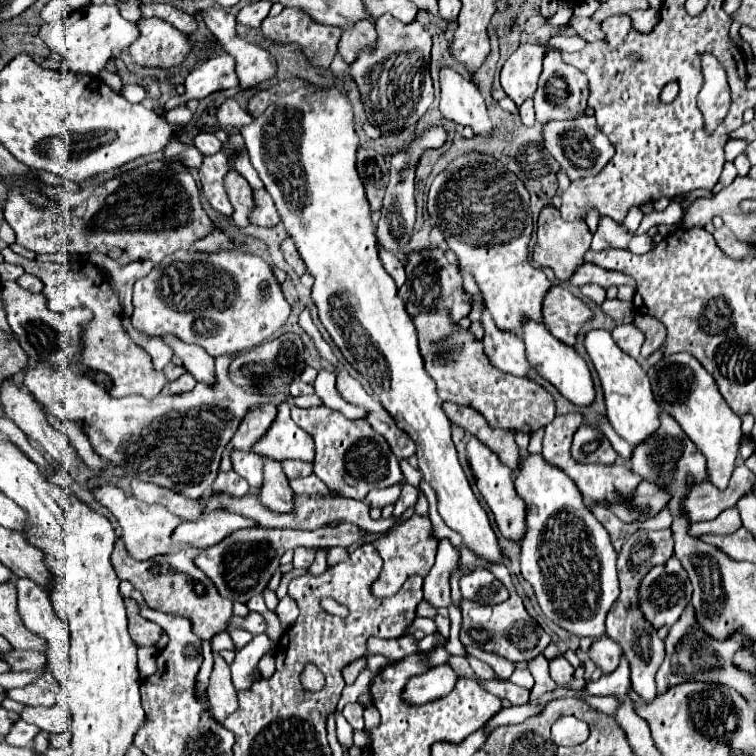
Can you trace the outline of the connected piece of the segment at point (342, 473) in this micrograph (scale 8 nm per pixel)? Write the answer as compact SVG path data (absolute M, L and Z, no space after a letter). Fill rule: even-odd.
M291 407L291 417L293 421L313 437L315 441L315 475L327 485L329 493L339 495L339 497L349 497L349 499L365 499L365 495L371 489L383 489L383 487L391 487L403 481L403 473L399 467L397 457L391 453L389 443L385 441L385 437L377 435L373 431L373 427L367 421L351 421L347 417L343 417L339 411L333 411L329 407L317 407L317 409L299 409L299 407Z

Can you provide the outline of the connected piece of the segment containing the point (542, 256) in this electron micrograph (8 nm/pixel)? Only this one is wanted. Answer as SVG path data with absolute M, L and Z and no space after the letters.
M553 205L541 211L537 243L533 247L533 261L539 267L549 267L553 269L559 281L567 281L573 275L575 267L583 263L583 257L589 251L589 245L591 245L591 231L583 221L563 221L559 215L559 209L555 209Z

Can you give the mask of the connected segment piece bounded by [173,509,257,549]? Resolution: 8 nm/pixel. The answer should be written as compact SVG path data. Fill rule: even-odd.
M213 509L199 521L181 523L173 533L173 539L177 539L177 543L193 543L195 547L207 549L221 543L221 539L229 537L233 531L249 529L255 525L257 523L245 515L229 513L227 509Z

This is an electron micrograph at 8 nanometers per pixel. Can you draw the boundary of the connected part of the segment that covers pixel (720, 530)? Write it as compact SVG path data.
M737 507L723 511L717 519L713 521L697 521L689 525L689 535L691 537L699 537L701 533L717 533L717 535L727 535L737 531L737 527L741 527L741 519L739 519L739 511Z

